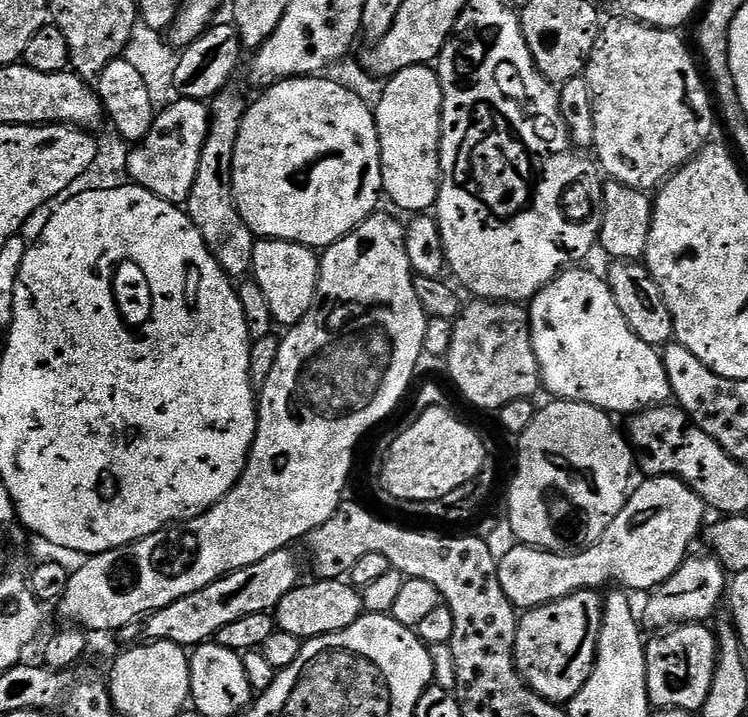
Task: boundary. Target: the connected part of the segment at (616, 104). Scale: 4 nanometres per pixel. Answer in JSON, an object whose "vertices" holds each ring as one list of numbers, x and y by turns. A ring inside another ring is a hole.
{"vertices":[[631,18,619,19,613,24,603,25,586,69,594,110,592,142,597,156,595,159,605,177,651,193,659,189,682,165,691,162,700,149,713,139,714,100,697,61,694,56,692,61,679,31,654,28]]}

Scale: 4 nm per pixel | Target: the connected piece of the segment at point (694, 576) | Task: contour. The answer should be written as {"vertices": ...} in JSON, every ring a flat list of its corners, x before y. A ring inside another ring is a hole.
{"vertices":[[689,555,684,564,665,584,660,585,655,594,647,597,648,605,642,612,642,624,645,629,668,630,673,626,681,624,699,624,711,621,715,614,716,607,721,607,726,596,729,577,726,575,723,566,716,561,715,556],[657,595,657,596,656,596]]}

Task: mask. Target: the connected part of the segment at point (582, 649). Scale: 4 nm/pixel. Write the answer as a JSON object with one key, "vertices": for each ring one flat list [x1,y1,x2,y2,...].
{"vertices":[[592,590,575,592,540,608,527,609,516,625,516,669,524,683,547,700,573,700,596,664,600,615,603,613,601,597]]}

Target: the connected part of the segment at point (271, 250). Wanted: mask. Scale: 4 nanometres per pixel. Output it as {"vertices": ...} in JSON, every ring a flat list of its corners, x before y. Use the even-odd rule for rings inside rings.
{"vertices":[[260,238,254,246,251,275,262,286,266,302,270,302,273,321,277,325,297,324,310,310,316,297,320,277,320,256,304,244,295,244,279,238]]}

